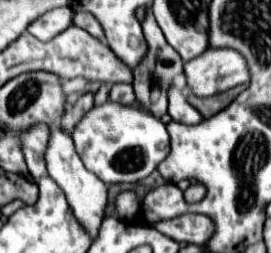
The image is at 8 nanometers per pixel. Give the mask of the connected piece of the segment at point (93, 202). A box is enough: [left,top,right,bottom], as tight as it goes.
[45,125,107,237]

